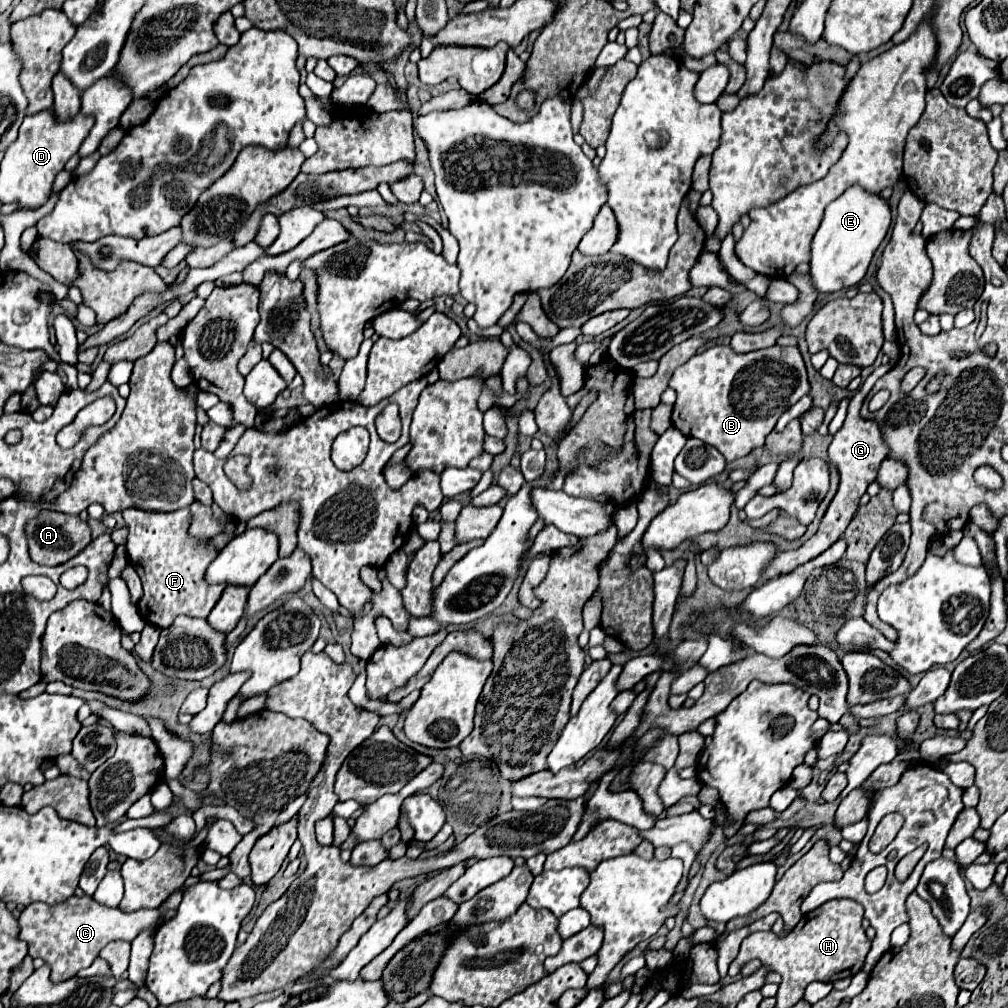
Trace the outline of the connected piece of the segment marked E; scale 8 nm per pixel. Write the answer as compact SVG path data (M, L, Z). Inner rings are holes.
M851 185L827 209L821 227L815 233L811 249L811 277L819 293L833 293L855 287L867 273L871 257L885 239L891 225L889 201L881 195L865 191L861 185Z

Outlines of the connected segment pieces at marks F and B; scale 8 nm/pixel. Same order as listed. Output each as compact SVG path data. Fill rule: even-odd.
M189 507L171 513L145 513L141 509L125 509L123 519L129 529L129 539L125 545L127 559L143 583L143 595L137 603L141 617L159 629L169 627L177 615L205 619L223 593L221 585L205 583L205 571L217 557L219 549L209 545L205 537L189 535Z
M709 347L673 371L669 387L677 393L673 427L685 437L701 439L723 453L727 463L745 457L765 443L779 415L809 393L799 347L759 349L739 355L731 347Z

